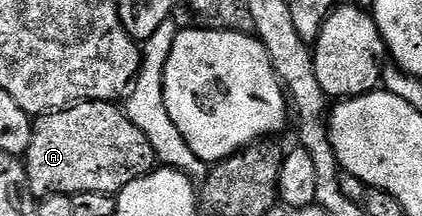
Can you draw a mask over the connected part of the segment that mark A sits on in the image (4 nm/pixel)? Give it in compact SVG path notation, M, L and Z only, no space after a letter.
M108 100L74 102L67 108L59 108L36 117L32 121L32 127L33 137L23 155L23 163L34 197L53 196L56 192L72 197L76 192L116 194L123 190L123 186L154 171L155 157L151 142L147 142L143 130L139 130L139 126L135 126L127 118L124 107Z

